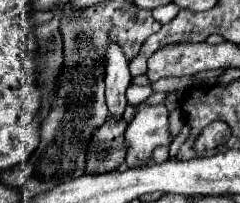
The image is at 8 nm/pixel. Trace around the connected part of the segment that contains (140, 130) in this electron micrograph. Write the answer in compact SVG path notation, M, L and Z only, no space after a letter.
M164 103L136 105L136 113L124 133L128 167L148 165L156 147L172 143L168 117L170 111Z

